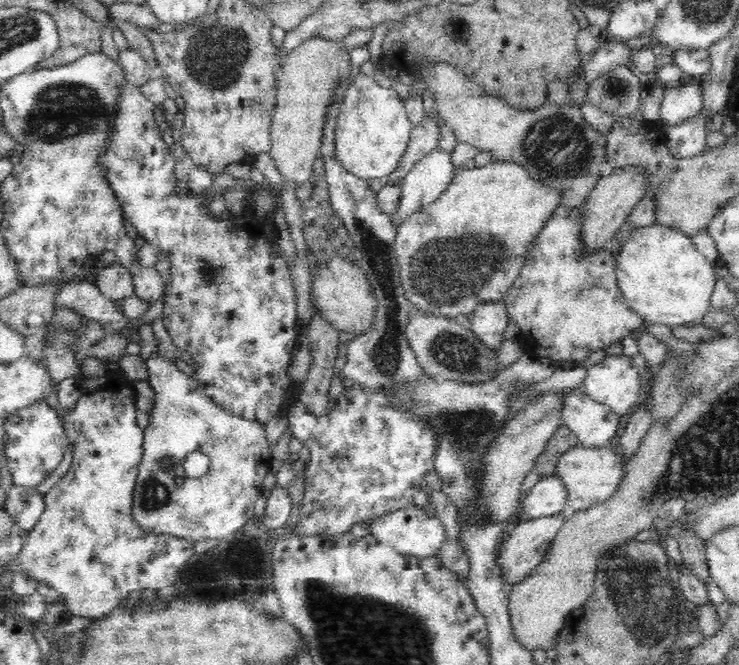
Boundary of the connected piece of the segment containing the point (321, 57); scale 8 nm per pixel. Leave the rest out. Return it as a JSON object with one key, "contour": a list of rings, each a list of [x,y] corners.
{"contour":[[[313,35],[310,38],[304,38],[302,42],[294,46],[288,52],[286,61],[282,66],[280,81],[276,86],[277,102],[272,112],[271,146],[269,148],[272,163],[280,174],[282,184],[292,183],[292,185],[300,186],[310,182],[313,176],[313,165],[321,152],[326,110],[328,110],[328,104],[332,102],[332,88],[340,76],[347,78],[351,72],[355,74],[359,72],[359,67],[352,68],[350,55],[340,48],[341,45],[336,41]]]}

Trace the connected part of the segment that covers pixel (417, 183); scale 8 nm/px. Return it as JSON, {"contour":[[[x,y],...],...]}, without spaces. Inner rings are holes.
{"contour":[[[440,148],[416,162],[400,183],[402,206],[398,215],[406,218],[422,206],[436,201],[452,183],[457,170],[452,153]]]}

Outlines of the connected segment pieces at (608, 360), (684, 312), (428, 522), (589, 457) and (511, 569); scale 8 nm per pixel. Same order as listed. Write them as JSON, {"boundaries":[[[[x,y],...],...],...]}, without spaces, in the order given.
{"boundaries":[[[[606,356],[586,373],[582,387],[594,400],[607,404],[620,417],[636,409],[640,380],[631,357]]],[[[655,221],[646,226],[630,225],[619,234],[620,246],[613,259],[617,283],[628,306],[647,323],[690,325],[712,310],[710,296],[717,280],[714,266],[684,231]]],[[[414,504],[400,507],[398,510],[392,510],[392,512],[386,512],[386,514],[368,516],[359,521],[368,524],[369,534],[376,538],[379,543],[383,543],[402,556],[428,558],[436,555],[440,545],[444,542],[444,525],[442,525],[442,521],[436,516],[426,515],[422,508]]],[[[609,444],[604,446],[578,446],[568,450],[559,462],[556,474],[563,478],[571,491],[569,498],[569,511],[587,509],[603,501],[607,501],[622,484],[627,476],[626,455],[618,455],[616,447]]],[[[558,513],[547,517],[519,519],[511,526],[508,537],[496,544],[496,550],[493,551],[493,568],[496,569],[497,580],[500,580],[504,592],[508,594],[514,586],[526,581],[533,570],[544,562],[567,515],[568,513]]]]}

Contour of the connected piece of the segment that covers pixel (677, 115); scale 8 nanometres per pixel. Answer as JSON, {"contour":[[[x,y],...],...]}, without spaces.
{"contour":[[[684,74],[683,82],[675,87],[664,89],[663,103],[661,104],[661,120],[670,126],[677,125],[680,122],[686,122],[688,118],[694,116],[704,116],[704,92],[703,86],[708,74]]]}

